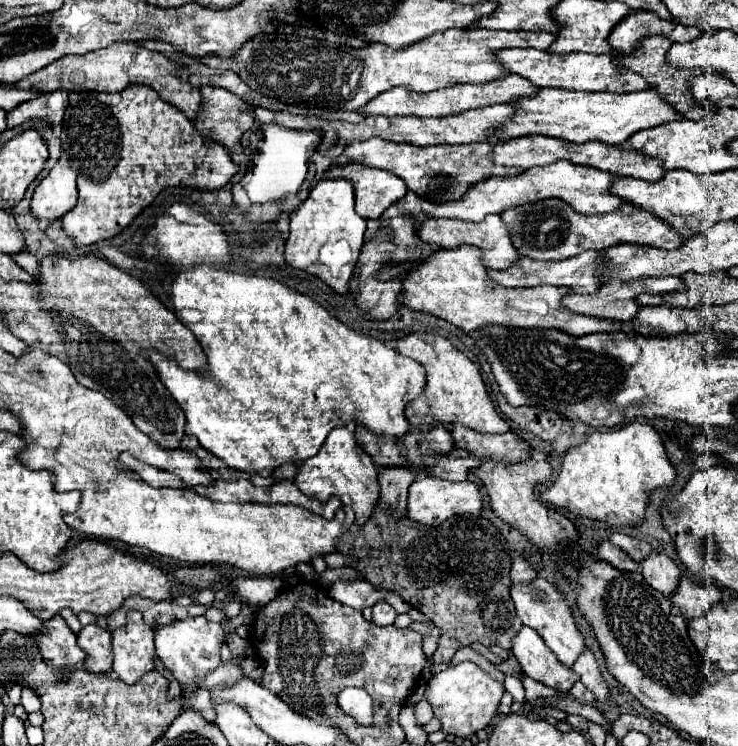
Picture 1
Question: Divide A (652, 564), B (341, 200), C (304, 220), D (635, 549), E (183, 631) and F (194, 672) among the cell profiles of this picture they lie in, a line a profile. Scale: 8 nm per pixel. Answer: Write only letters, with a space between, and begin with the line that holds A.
A
B C
D
E F

